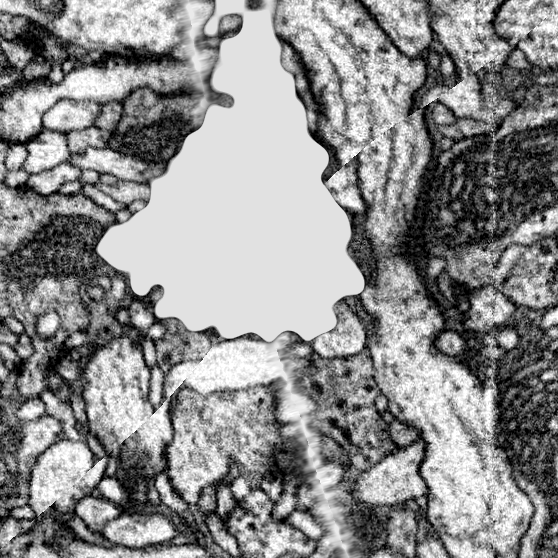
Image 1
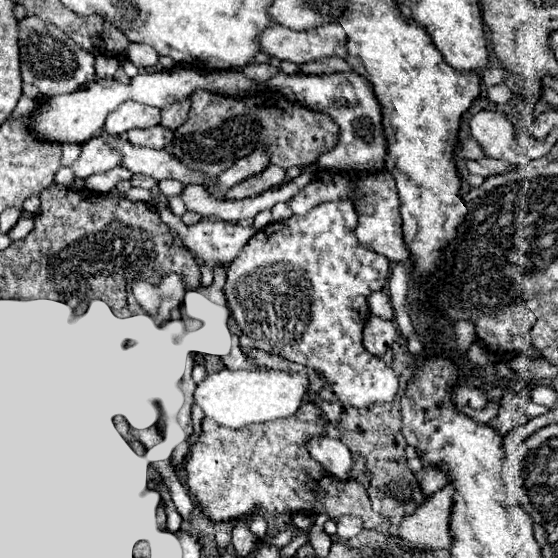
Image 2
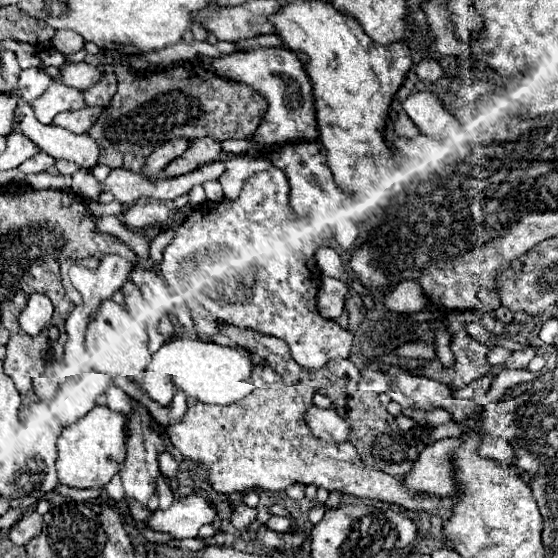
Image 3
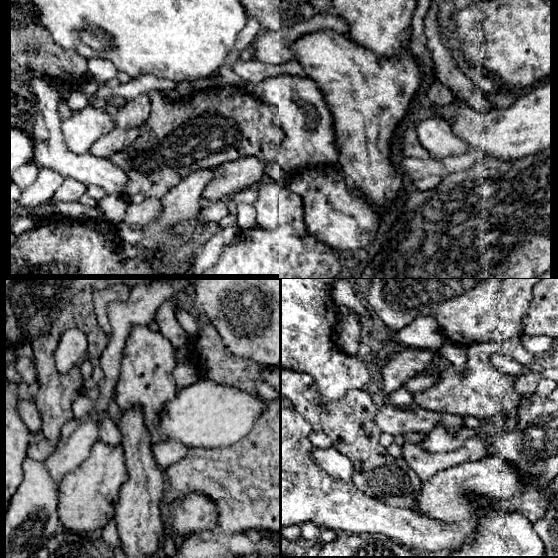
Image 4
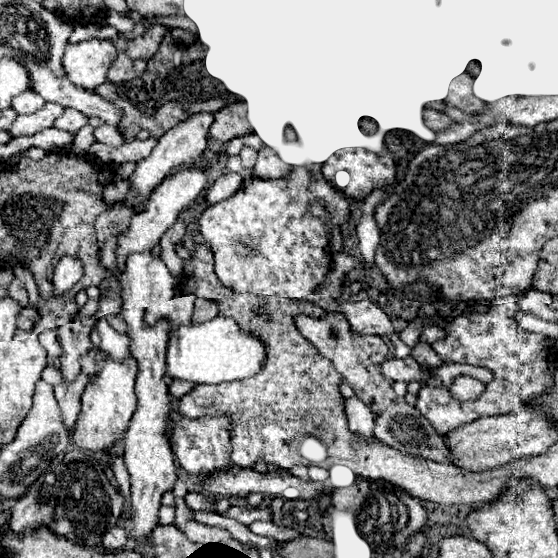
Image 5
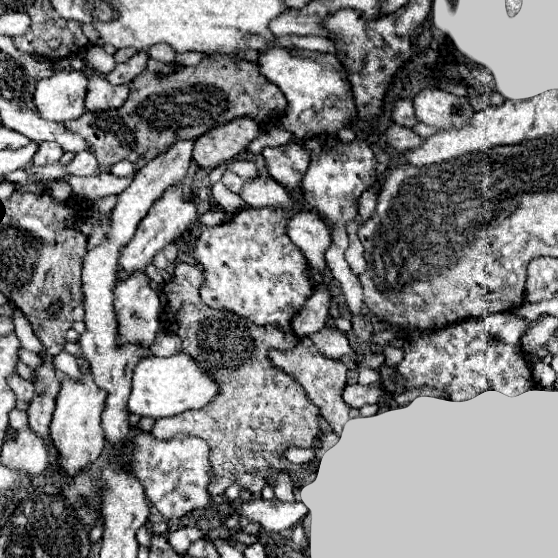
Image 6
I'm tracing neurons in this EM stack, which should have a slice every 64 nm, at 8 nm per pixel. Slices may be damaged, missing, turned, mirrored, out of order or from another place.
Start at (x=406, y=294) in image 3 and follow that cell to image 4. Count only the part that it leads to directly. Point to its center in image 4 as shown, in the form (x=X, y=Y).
(x=425, y=332)

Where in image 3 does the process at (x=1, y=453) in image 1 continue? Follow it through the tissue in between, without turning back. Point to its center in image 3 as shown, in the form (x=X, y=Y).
(x=31, y=473)

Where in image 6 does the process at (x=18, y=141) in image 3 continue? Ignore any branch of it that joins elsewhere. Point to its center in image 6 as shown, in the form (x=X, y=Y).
(x=2, y=163)

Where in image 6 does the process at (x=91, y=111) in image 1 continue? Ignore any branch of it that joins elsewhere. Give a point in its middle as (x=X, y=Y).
(x=62, y=98)

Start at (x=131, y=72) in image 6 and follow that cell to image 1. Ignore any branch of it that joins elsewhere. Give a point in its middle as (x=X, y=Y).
(x=111, y=115)

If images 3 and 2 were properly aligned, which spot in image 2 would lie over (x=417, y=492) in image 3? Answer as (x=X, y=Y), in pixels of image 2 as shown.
(x=424, y=535)

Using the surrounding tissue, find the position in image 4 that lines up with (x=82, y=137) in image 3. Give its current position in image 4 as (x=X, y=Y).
(x=116, y=165)

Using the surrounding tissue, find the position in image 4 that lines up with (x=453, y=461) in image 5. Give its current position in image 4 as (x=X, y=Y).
(x=440, y=509)

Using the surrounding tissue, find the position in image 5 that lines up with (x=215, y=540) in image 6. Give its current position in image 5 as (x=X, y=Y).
(x=242, y=510)

